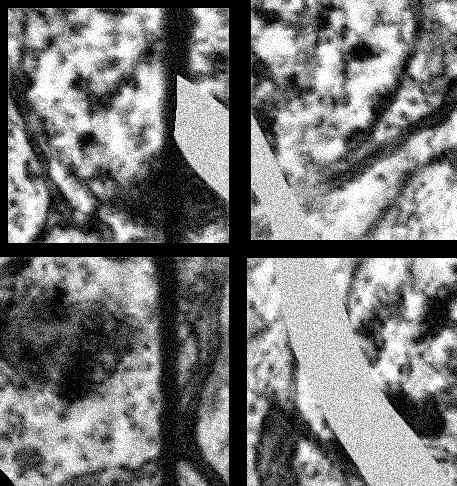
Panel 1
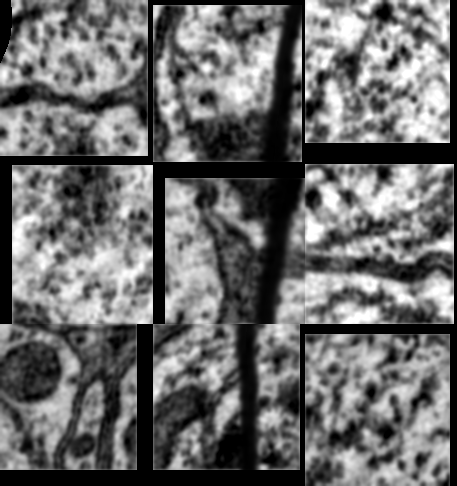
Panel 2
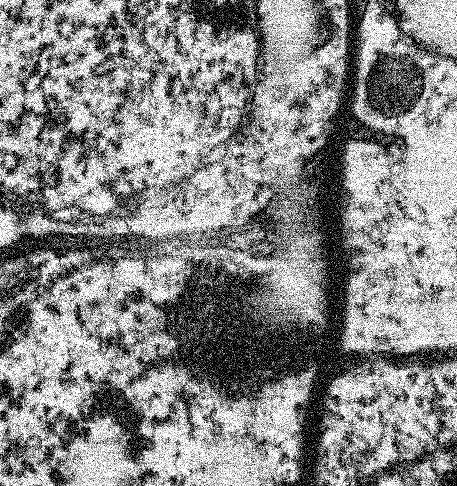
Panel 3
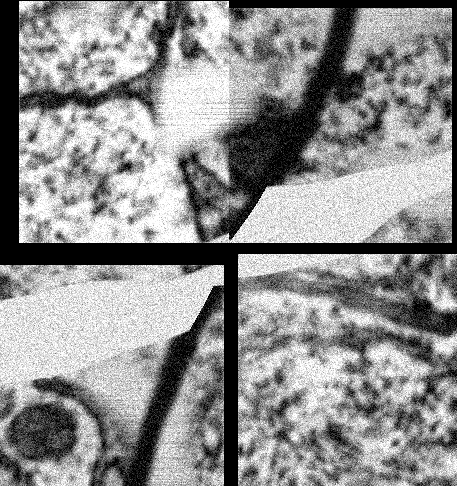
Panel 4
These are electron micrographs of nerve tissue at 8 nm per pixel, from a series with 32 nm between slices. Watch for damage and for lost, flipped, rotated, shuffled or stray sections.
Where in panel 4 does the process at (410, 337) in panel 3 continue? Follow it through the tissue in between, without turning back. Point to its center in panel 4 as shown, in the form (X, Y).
(83, 188)

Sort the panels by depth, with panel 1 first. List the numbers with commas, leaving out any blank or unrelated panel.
1, 2, 4, 3

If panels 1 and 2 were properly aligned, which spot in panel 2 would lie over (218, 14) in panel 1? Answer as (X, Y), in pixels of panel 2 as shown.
(355, 48)

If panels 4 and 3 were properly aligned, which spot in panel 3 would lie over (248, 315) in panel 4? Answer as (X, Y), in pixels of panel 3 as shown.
(221, 194)

